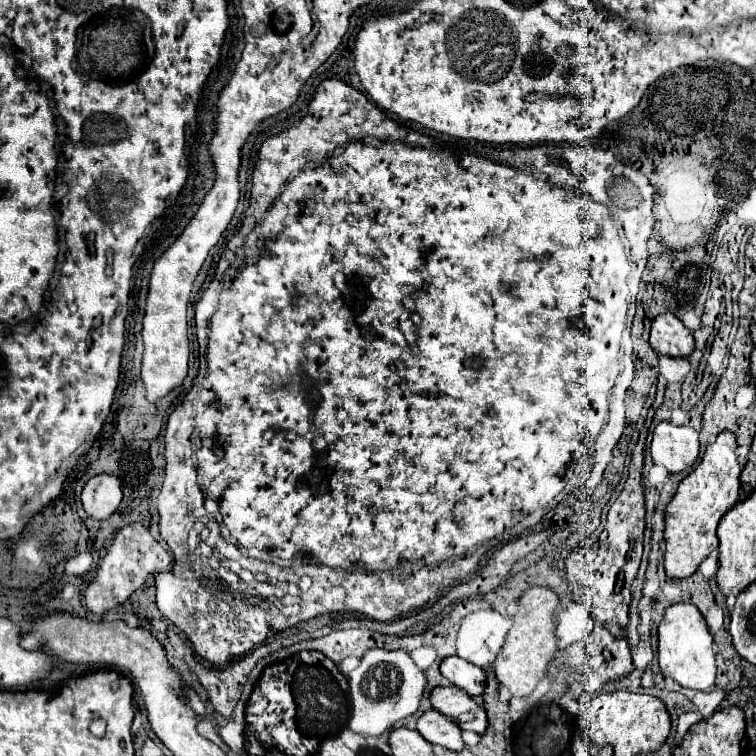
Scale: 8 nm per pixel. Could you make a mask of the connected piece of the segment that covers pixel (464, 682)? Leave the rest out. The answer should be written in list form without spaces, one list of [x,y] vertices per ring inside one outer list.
[[[448,656],[440,664],[440,672],[456,688],[468,692],[470,696],[480,696],[486,688],[486,672],[458,656]]]

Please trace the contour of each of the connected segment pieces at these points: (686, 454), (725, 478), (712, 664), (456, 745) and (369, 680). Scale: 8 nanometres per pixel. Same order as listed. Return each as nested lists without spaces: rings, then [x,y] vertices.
[[[664,420],[654,428],[650,452],[654,464],[664,466],[670,474],[692,470],[698,460],[698,432]]]
[[[724,430],[708,444],[700,464],[678,486],[672,502],[666,508],[666,574],[670,578],[688,578],[696,572],[700,562],[718,548],[718,520],[726,508],[740,500],[740,472],[742,466],[736,456],[736,434]]]
[[[672,604],[666,608],[664,620],[658,626],[658,666],[662,676],[672,678],[682,688],[710,690],[716,682],[716,656],[712,642],[706,620],[694,604]]]
[[[428,710],[418,718],[418,732],[432,744],[440,744],[448,750],[460,752],[464,748],[462,730],[456,722],[440,714],[438,710]]]
[[[372,648],[370,652],[366,652],[360,660],[360,666],[350,672],[348,676],[348,684],[350,684],[350,694],[352,694],[352,720],[350,720],[350,728],[354,732],[358,732],[360,736],[368,738],[368,736],[382,736],[386,730],[390,730],[396,722],[414,716],[420,708],[420,700],[426,688],[426,676],[424,672],[418,670],[418,666],[414,664],[414,660],[410,658],[408,652],[404,650],[382,650],[382,648]]]

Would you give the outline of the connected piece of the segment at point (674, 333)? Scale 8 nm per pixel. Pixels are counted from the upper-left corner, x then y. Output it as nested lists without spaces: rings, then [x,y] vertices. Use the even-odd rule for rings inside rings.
[[[666,312],[654,318],[650,330],[650,346],[656,354],[666,356],[690,356],[694,350],[694,336],[686,330],[682,320]]]

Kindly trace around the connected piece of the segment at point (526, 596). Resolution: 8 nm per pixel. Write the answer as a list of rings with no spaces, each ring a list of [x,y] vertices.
[[[542,586],[528,588],[518,600],[518,612],[514,614],[514,624],[506,636],[506,642],[496,662],[492,664],[496,678],[500,680],[502,686],[510,690],[512,696],[520,696],[520,698],[530,696],[540,684],[540,680],[548,674],[548,668],[558,652],[556,622],[554,622],[554,612],[558,610],[558,606],[560,606],[558,594]]]

